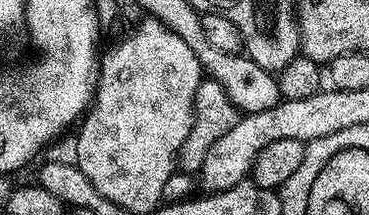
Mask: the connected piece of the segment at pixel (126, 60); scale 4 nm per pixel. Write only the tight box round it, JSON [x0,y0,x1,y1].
[75,17,203,197]

